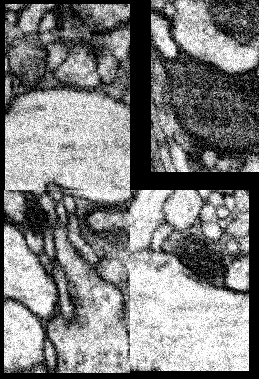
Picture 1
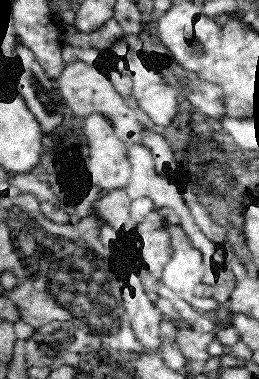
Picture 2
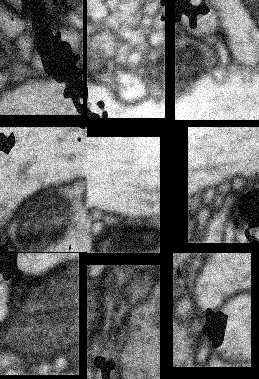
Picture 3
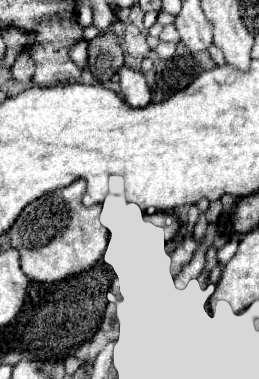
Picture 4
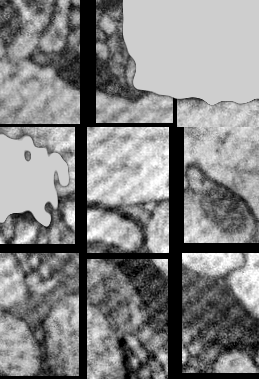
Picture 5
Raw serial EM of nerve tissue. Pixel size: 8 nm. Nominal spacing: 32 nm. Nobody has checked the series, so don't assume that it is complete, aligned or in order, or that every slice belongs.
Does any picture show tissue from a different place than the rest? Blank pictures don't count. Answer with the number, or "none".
2

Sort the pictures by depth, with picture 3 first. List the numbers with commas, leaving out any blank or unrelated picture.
3, 1, 4, 5

